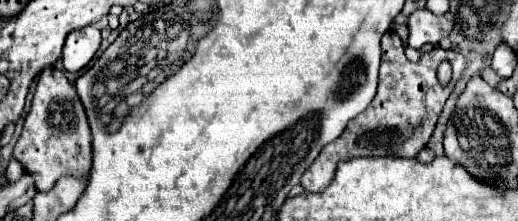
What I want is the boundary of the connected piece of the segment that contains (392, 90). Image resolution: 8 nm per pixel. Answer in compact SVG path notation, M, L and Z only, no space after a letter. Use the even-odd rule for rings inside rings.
M387 31L383 35L381 47L383 59L375 99L369 103L367 111L357 115L347 125L347 131L343 131L343 135L335 143L329 143L319 153L319 159L315 159L315 163L303 173L301 187L305 191L309 193L323 191L333 181L339 161L347 161L353 157L403 157L403 159L417 157L417 153L427 145L439 119L439 113L443 111L447 97L451 95L457 79L461 77L467 65L467 59L461 53L445 51L441 47L433 47L431 51L423 53L417 63L411 63L405 57L403 41L395 31ZM441 61L449 61L453 67L453 79L447 87L443 87L437 81L437 67Z

